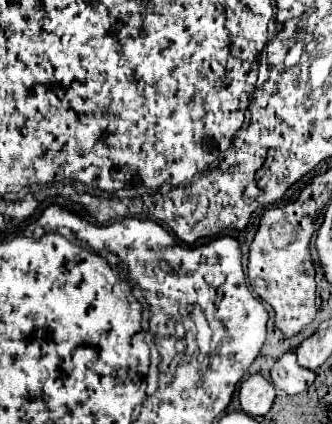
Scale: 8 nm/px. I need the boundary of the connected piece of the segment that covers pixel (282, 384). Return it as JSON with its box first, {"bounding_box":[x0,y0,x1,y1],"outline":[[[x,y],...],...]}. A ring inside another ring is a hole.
{"bounding_box":[271,352,313,394],"outline":[[[295,352],[283,354],[271,368],[271,382],[287,394],[299,394],[307,390],[313,384],[313,380],[313,370],[305,370],[303,366],[299,366]]]}

